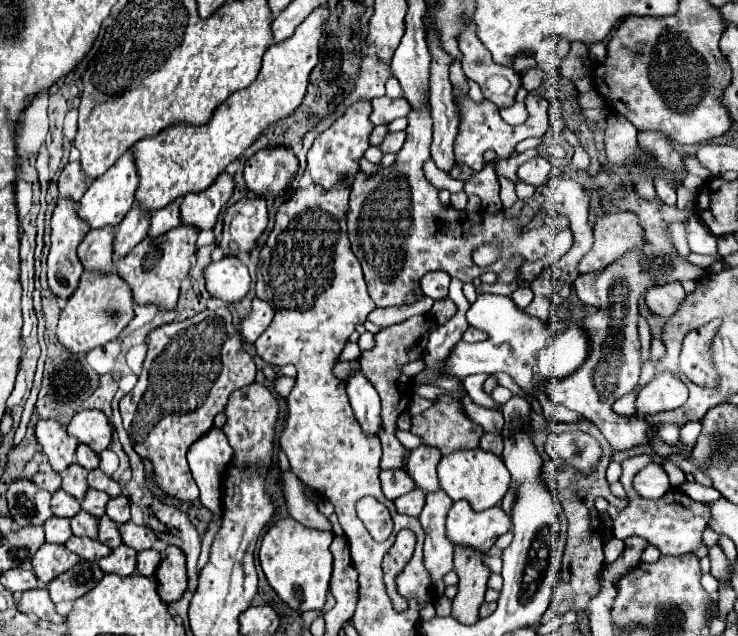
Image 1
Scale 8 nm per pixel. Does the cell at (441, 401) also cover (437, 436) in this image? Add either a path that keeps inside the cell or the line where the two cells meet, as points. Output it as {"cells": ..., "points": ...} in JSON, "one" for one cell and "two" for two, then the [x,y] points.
{"cells":"one","points":[[437,416]]}

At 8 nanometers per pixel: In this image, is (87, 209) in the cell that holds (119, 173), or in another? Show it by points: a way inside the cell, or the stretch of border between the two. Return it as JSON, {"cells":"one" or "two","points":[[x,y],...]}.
{"cells":"one","points":[[100,209]]}

